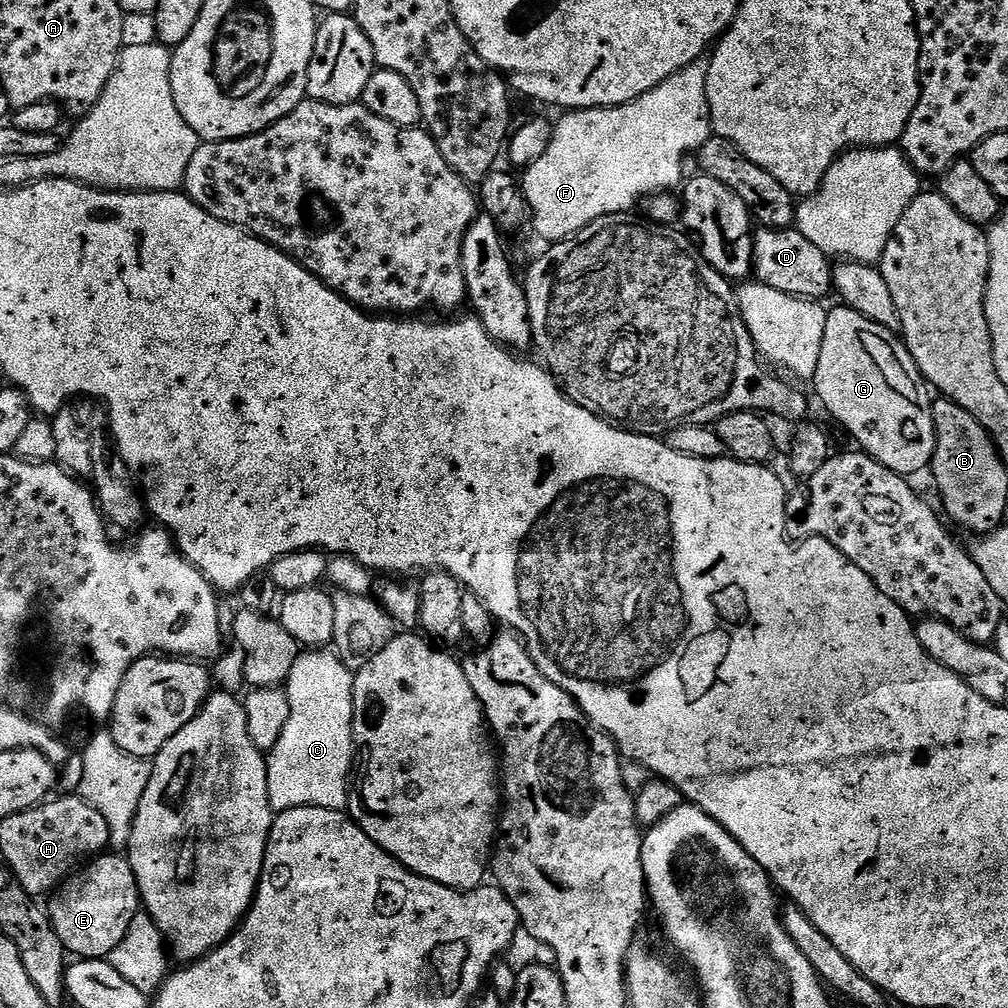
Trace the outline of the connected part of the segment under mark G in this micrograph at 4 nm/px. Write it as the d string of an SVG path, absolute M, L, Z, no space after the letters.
M837 306L832 313L824 320L824 329L819 333L822 338L822 350L818 354L818 366L814 383L816 383L816 392L820 395L820 400L824 403L824 408L857 440L859 447L868 455L873 456L875 460L882 466L886 466L891 472L898 473L899 476L912 478L915 472L920 472L929 467L932 463L932 456L936 452L936 427L932 421L932 401L933 397L928 396L930 393L929 385L923 376L920 375L920 367L914 362L912 355L908 353L908 348L904 345L903 339L893 329L886 326L878 326L878 322L874 322L870 318L866 318L862 314L858 314L852 308Z

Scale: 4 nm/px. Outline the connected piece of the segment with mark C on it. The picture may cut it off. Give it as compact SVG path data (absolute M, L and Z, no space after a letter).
M304 650L294 662L294 670L286 681L290 722L286 722L282 738L278 738L266 756L268 797L273 813L291 808L349 807L348 775L354 772L353 679L353 669L332 650Z

